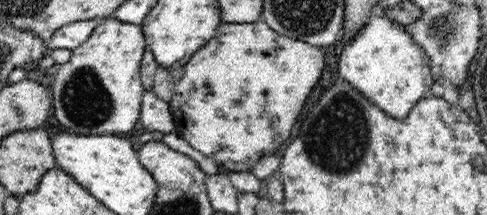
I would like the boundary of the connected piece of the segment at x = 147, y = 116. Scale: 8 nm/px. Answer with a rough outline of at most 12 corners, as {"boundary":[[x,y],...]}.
{"boundary":[[152,88],[141,96],[147,132],[176,130],[170,103]]}

